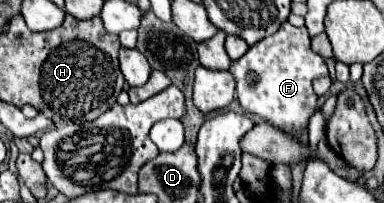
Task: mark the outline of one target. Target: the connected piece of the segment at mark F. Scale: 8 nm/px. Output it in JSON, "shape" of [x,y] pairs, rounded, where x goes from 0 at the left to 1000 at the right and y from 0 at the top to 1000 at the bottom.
{"shape":[[[742,108],[716,167],[659,217],[638,276],[596,335],[617,404],[617,483],[638,552],[690,581],[711,621],[779,680],[789,621],[826,542],[826,463],[810,433],[815,384],[852,374],[852,325],[836,276],[810,246],[799,138],[768,138]]]}

